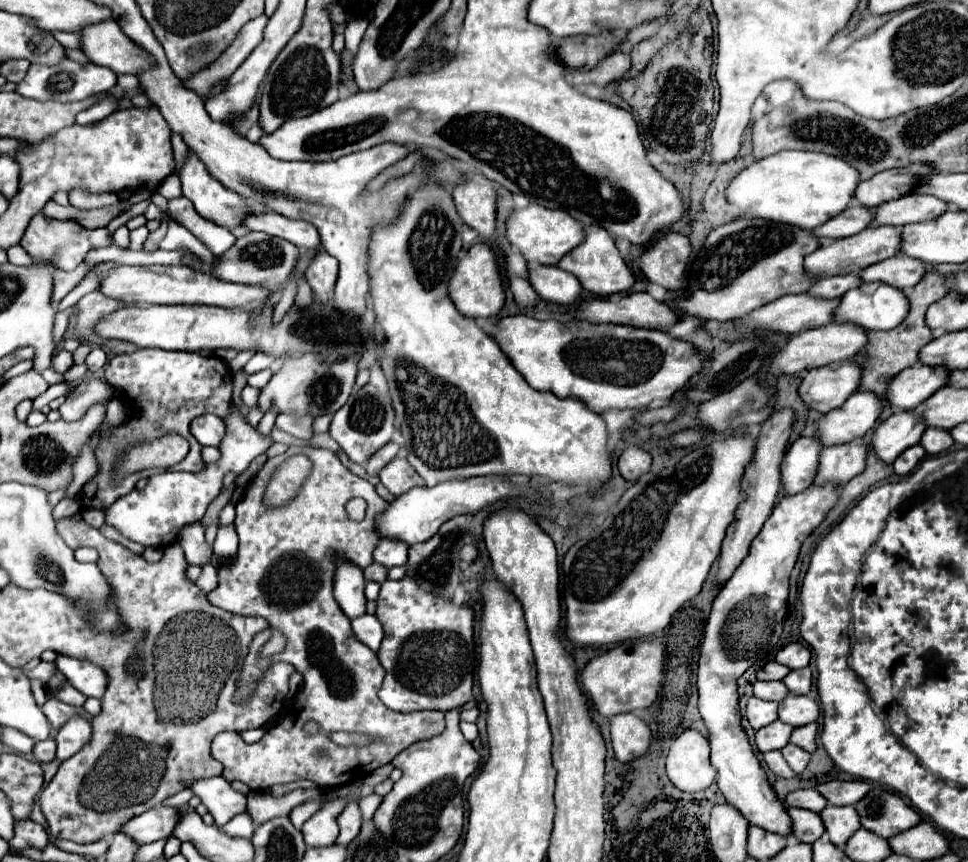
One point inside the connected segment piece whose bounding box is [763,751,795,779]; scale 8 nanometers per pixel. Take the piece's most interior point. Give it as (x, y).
(774, 759)

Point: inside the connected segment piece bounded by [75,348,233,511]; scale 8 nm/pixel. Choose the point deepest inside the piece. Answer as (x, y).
(192, 384)

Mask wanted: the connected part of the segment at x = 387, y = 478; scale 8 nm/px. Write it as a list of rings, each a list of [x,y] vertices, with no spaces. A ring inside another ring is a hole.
[[[393,459],[387,467],[383,467],[379,479],[395,497],[421,485],[417,471],[413,471],[413,467],[411,467],[411,463],[407,463],[407,459]]]

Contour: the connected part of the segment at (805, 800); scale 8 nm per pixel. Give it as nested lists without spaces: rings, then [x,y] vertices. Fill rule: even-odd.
[[[799,789],[799,791],[793,791],[787,795],[785,805],[821,813],[823,807],[827,807],[827,799],[823,795],[819,795],[819,791],[815,791],[815,789]]]

